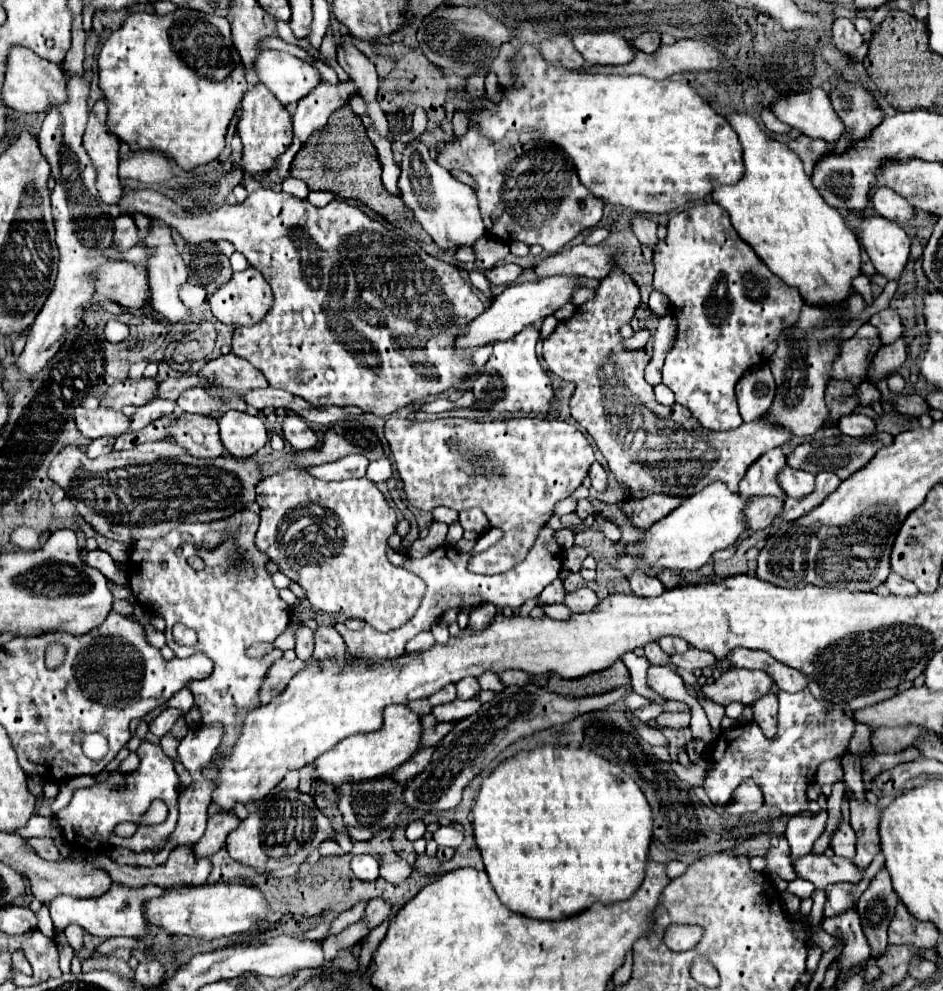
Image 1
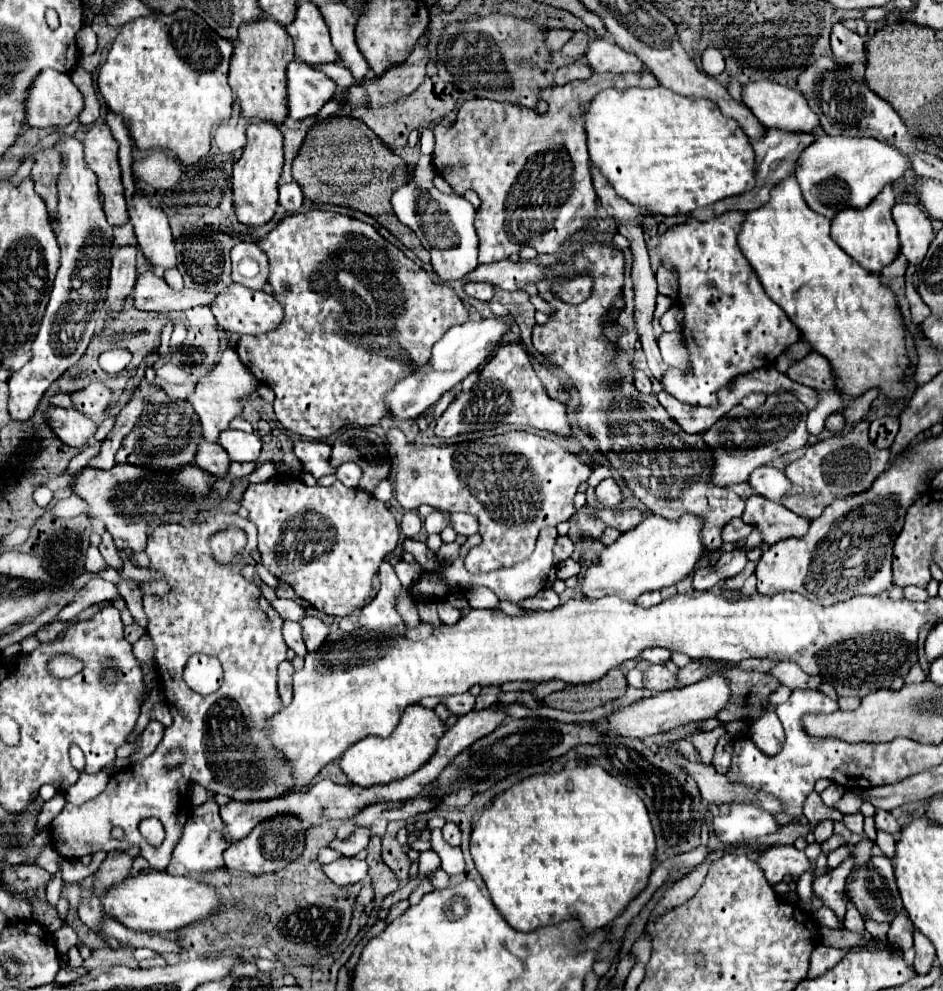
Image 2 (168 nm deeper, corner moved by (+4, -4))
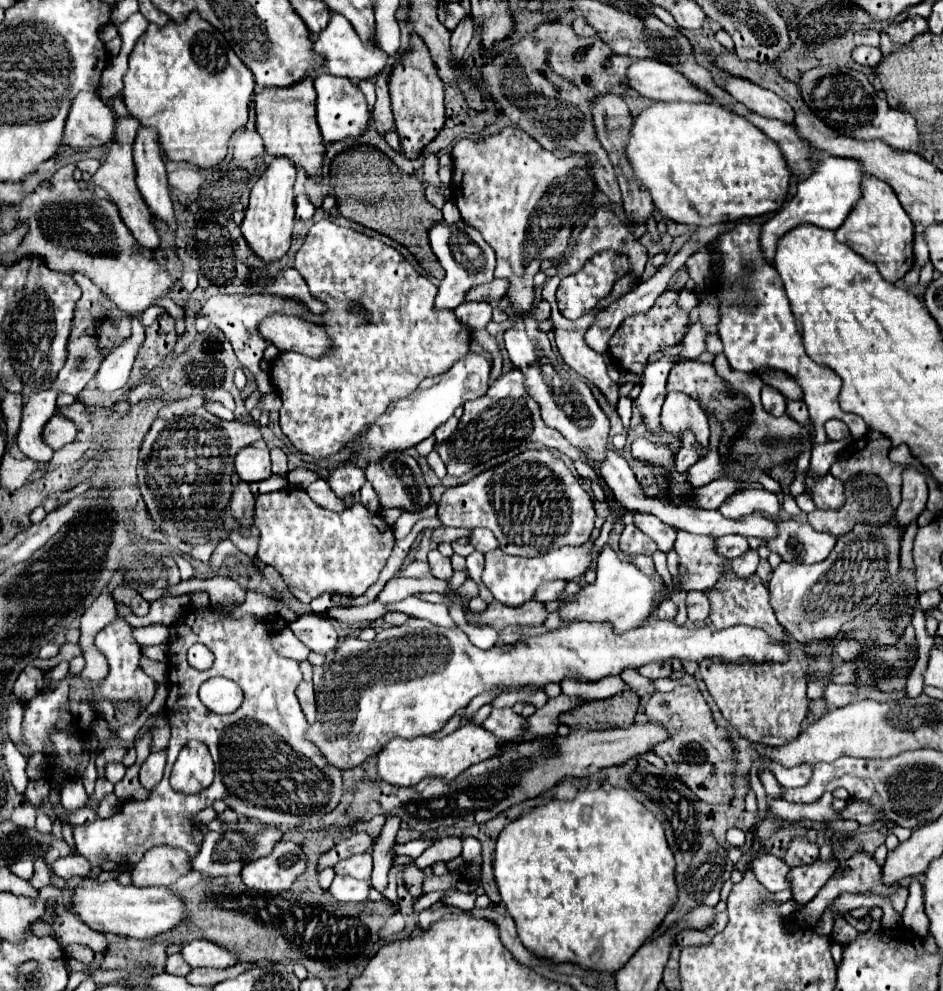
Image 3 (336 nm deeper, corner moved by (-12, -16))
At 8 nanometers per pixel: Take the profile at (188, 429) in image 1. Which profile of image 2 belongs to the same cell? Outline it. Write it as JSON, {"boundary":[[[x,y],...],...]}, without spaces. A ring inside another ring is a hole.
{"boundary":[[[200,438],[194,462],[198,468],[214,474],[216,478],[222,478],[230,466],[230,458],[224,448],[218,442],[208,442],[206,438]]]}

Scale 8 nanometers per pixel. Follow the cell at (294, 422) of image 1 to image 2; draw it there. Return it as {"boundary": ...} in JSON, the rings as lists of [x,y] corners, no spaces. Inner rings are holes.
{"boundary":[[[308,438],[294,440],[294,454],[304,464],[304,470],[310,472],[314,478],[320,478],[320,476],[326,476],[326,474],[334,474],[336,472],[328,464],[330,444],[326,444],[326,442],[308,440]]]}

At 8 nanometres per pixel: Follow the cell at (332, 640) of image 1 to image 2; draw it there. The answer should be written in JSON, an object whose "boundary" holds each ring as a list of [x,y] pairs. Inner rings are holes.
{"boundary":[[[304,616],[300,624],[302,624],[304,644],[306,644],[308,652],[318,652],[330,634],[330,628],[316,616]]]}

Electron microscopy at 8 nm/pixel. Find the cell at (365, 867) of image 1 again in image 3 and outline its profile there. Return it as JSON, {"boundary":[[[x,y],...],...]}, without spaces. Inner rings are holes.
{"boundary":[[[336,876],[328,892],[338,902],[364,902],[370,894],[370,884],[350,876]]]}

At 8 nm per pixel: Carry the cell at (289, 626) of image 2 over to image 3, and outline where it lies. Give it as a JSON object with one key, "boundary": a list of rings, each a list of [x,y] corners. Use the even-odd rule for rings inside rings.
{"boundary":[[[284,628],[284,630],[278,630],[272,634],[272,644],[274,644],[274,650],[284,656],[284,658],[292,658],[296,662],[302,662],[308,658],[310,650],[308,646],[304,646],[290,628]]]}

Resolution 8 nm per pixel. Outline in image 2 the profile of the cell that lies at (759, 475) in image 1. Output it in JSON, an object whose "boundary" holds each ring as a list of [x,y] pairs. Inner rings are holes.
{"boundary":[[[748,496],[742,520],[756,524],[762,530],[764,542],[774,544],[788,536],[804,536],[808,532],[808,518],[790,512],[786,506],[776,504],[764,496]]]}

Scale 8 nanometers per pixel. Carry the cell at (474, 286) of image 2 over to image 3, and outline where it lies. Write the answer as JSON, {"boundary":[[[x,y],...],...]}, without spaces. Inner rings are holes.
{"boundary":[[[462,302],[454,312],[470,328],[484,328],[492,320],[492,306],[488,302]]]}

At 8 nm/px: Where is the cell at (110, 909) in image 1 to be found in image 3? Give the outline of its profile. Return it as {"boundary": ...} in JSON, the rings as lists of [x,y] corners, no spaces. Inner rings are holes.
{"boundary":[[[192,940],[184,944],[180,954],[192,966],[212,966],[212,968],[228,968],[240,962],[238,956],[228,952],[226,948],[218,946],[212,940]]]}

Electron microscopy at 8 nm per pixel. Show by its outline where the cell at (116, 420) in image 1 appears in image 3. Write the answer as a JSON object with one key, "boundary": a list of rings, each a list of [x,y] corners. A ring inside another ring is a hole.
{"boundary":[[[56,414],[52,416],[52,420],[48,420],[48,424],[44,426],[44,442],[52,448],[58,450],[68,442],[74,442],[78,430],[74,426],[74,422],[70,422],[68,418]]]}

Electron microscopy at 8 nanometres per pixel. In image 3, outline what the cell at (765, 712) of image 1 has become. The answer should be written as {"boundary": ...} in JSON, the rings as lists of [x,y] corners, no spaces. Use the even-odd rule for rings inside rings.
{"boundary":[[[774,764],[774,776],[784,788],[800,788],[810,782],[812,776],[812,764],[800,764],[796,768],[782,768],[780,764]]]}

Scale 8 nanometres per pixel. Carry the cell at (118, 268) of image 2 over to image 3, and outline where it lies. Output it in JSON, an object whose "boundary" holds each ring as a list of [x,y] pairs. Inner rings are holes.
{"boundary":[[[132,318],[132,336],[116,346],[100,364],[92,386],[100,392],[114,392],[122,388],[130,376],[136,352],[144,342],[144,326],[140,318]]]}

